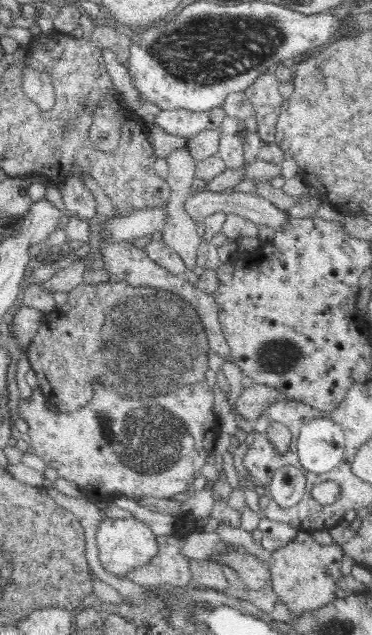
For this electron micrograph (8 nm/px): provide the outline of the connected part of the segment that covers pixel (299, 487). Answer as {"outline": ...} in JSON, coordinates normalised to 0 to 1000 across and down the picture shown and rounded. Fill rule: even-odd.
{"outline":[[[788,732],[753,735],[720,767],[750,798],[782,798],[820,780],[825,765],[815,739]]]}

